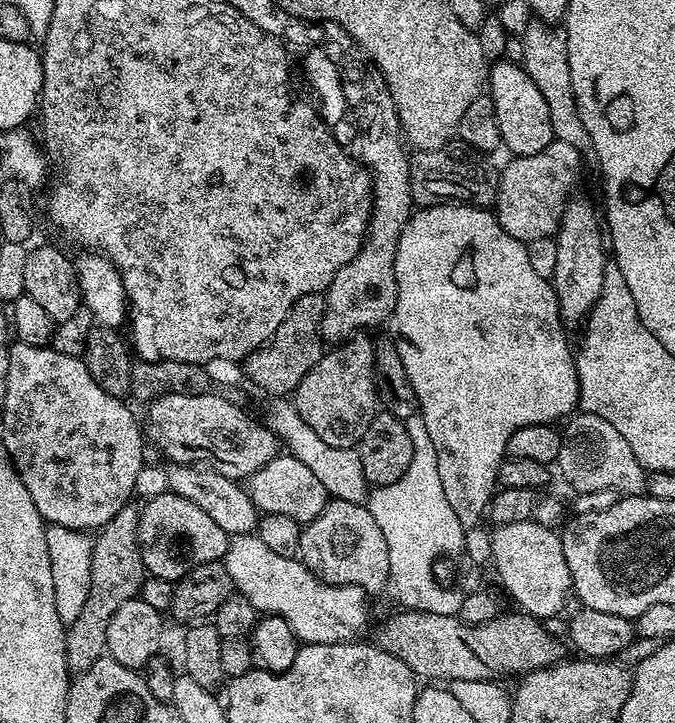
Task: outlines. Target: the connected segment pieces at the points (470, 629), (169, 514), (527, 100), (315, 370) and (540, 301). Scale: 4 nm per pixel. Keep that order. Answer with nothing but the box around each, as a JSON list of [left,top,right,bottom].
[[376,610,562,682],[136,491,230,582],[486,58,553,156],[294,334,377,448],[390,202,578,514]]

